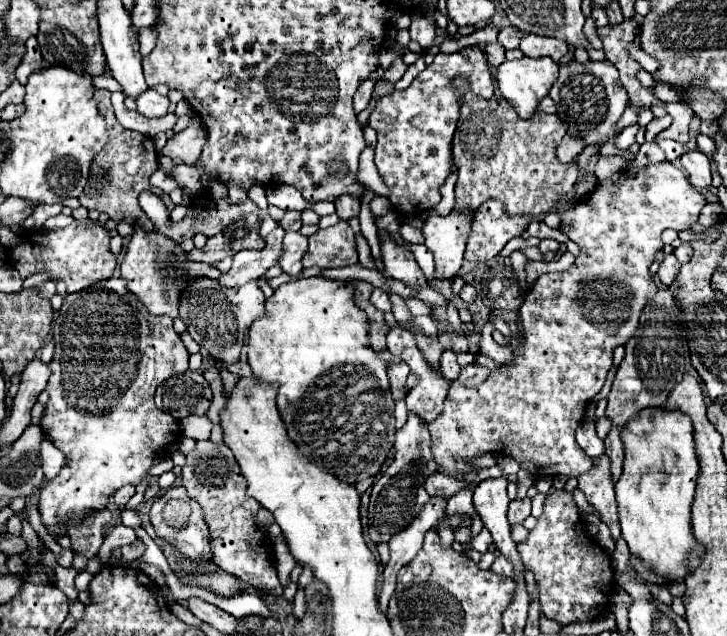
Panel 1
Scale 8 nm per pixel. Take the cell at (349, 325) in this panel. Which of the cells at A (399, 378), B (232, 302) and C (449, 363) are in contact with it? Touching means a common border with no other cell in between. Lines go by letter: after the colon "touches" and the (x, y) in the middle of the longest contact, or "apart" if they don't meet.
A: touches (386, 372)
B: touches (247, 339)
C: apart

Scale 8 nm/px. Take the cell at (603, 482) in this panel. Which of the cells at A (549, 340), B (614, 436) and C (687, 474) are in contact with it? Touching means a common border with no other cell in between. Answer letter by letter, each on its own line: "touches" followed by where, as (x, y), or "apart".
A: touches (588, 470)
B: touches (611, 466)
C: touches (617, 510)

